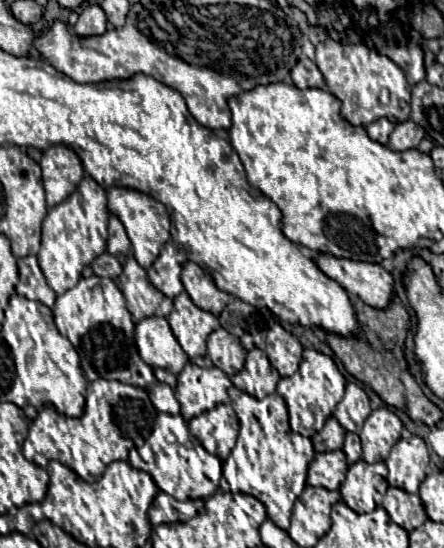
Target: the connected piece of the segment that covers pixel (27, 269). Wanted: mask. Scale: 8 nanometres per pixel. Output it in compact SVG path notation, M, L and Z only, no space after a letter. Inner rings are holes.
M28 255L28 257L18 259L18 275L20 275L20 281L16 285L18 295L22 295L26 299L36 299L48 307L54 305L56 293L48 287L36 255Z

